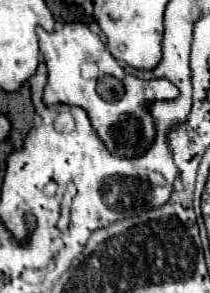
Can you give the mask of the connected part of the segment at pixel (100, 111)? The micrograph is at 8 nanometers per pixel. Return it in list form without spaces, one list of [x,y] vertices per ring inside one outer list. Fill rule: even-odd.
[[[68,23],[58,31],[46,33],[44,29],[38,29],[38,41],[40,41],[40,51],[42,59],[48,67],[48,85],[44,89],[44,103],[46,105],[76,105],[82,107],[90,123],[94,127],[94,133],[102,141],[102,145],[118,157],[132,159],[132,157],[142,157],[150,145],[154,143],[156,129],[154,129],[154,117],[152,117],[152,101],[172,101],[180,95],[178,87],[172,85],[166,79],[154,79],[154,81],[142,81],[132,75],[126,75],[124,67],[120,61],[116,61],[102,39],[94,35],[86,25],[82,23]],[[84,63],[94,63],[98,67],[98,77],[110,75],[122,81],[124,85],[124,95],[116,99],[106,99],[98,95],[98,79],[84,79],[82,77],[82,65]]]

